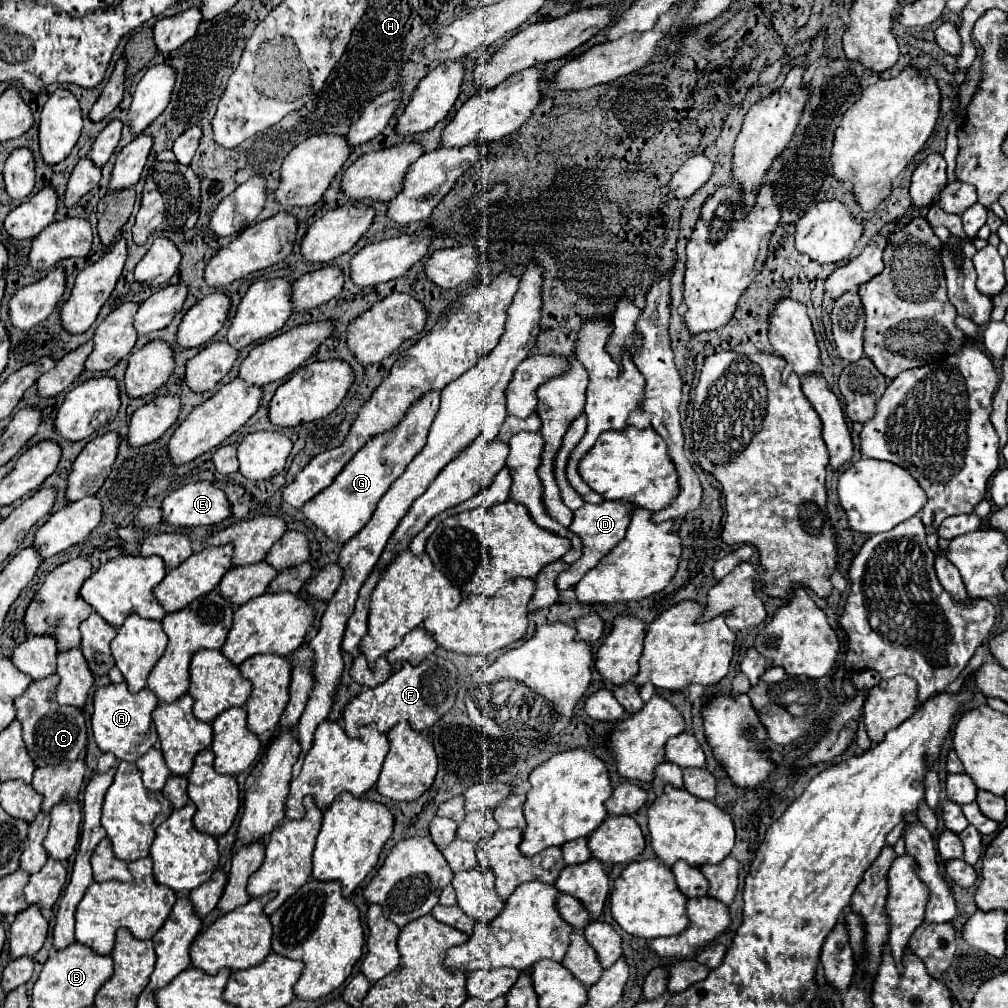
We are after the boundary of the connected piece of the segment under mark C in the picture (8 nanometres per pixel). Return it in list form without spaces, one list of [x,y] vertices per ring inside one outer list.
[[[56,674],[36,680],[28,690],[16,698],[16,720],[22,724],[22,738],[34,764],[56,766],[66,760],[78,760],[86,750],[86,722],[82,710],[60,708],[56,702]]]

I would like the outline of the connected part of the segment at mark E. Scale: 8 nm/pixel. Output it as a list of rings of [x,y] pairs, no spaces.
[[[210,482],[186,484],[174,490],[164,498],[162,512],[164,522],[176,528],[214,526],[232,514],[226,494]]]

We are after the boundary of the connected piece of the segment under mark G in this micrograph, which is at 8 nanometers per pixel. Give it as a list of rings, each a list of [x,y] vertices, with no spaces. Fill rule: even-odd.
[[[430,390],[424,398],[420,398],[420,402],[412,404],[412,410],[404,414],[396,430],[370,438],[370,442],[356,452],[356,458],[352,458],[352,462],[348,462],[348,466],[344,466],[344,470],[336,476],[336,482],[332,482],[328,490],[322,490],[318,498],[312,498],[312,502],[306,502],[304,508],[300,508],[304,516],[336,544],[346,544],[352,536],[356,536],[368,524],[382,494],[424,448],[430,424],[438,412],[438,404],[440,390]]]

